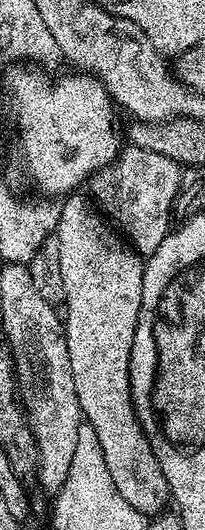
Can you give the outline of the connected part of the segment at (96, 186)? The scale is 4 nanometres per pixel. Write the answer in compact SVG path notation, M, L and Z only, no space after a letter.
M127 145L112 163L91 176L90 198L97 204L98 210L118 228L122 238L146 257L154 253L157 245L161 245L161 241L165 241L172 230L173 208L183 173L184 168L177 161L161 157L161 153L149 153L149 149Z

